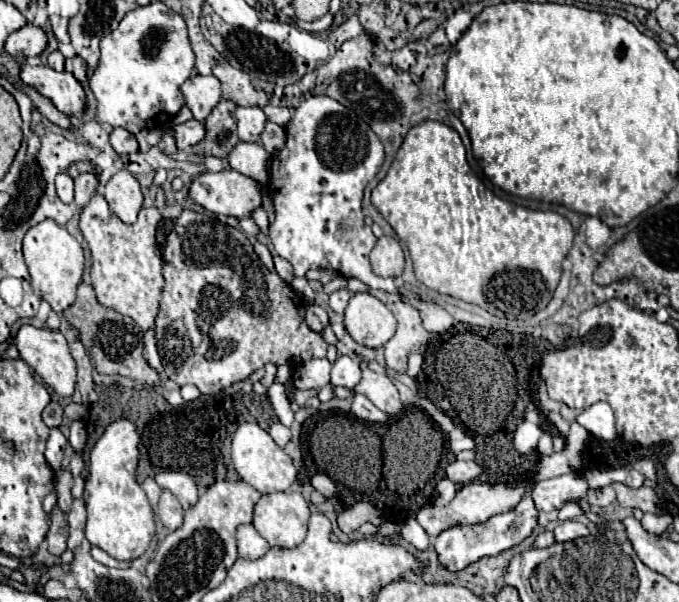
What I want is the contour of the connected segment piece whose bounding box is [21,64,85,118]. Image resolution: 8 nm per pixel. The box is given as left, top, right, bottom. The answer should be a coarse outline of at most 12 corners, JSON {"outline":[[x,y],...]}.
{"outline":[[21,64],[21,80],[63,114],[83,118],[85,90],[69,72]]}

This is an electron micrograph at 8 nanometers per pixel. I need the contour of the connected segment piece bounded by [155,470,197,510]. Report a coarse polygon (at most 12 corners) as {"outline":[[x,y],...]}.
{"outline":[[159,472],[155,482],[187,510],[197,502],[197,484],[187,472]]}

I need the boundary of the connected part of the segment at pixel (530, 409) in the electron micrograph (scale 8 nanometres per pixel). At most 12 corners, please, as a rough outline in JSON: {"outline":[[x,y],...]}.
{"outline":[[537,406],[525,408],[525,420],[515,432],[515,450],[525,456],[537,454],[543,430]]}

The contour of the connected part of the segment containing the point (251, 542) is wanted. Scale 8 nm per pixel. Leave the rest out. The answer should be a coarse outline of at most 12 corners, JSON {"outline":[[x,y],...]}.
{"outline":[[251,524],[237,528],[237,550],[241,558],[265,556],[269,544]]}

